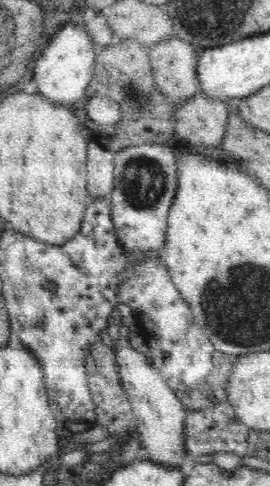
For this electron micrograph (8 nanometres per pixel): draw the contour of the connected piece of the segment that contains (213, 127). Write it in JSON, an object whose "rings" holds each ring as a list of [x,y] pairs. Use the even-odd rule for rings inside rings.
{"rings":[[[198,90],[192,98],[175,109],[175,131],[194,145],[218,147],[228,125],[228,103]]]}

